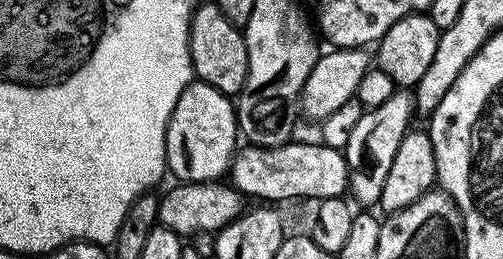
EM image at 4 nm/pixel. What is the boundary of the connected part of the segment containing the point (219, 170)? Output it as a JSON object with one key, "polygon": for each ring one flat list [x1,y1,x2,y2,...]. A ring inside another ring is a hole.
{"polygon":[[193,81,182,89,178,101,172,110,172,116,166,129,164,138,164,158,169,172,172,171,175,177,182,183,215,183,223,180,229,174,232,166,232,157,238,150,238,126,237,108,233,100,227,95,223,95,214,85]]}

